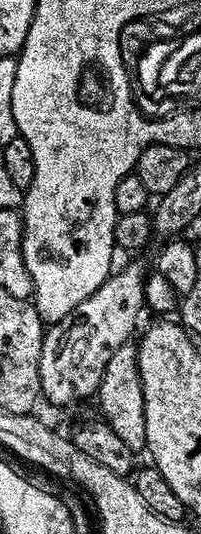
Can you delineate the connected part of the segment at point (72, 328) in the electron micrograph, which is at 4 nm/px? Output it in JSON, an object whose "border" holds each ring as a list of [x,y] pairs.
{"border":[[[128,263],[119,274],[107,276],[88,300],[76,304],[71,314],[63,316],[43,333],[40,388],[45,401],[47,398],[54,406],[70,406],[89,394],[90,397],[97,395],[104,368],[108,368],[108,360],[112,360],[112,352],[131,341],[139,329],[138,317],[146,306],[147,273],[148,267],[144,263]]]}

